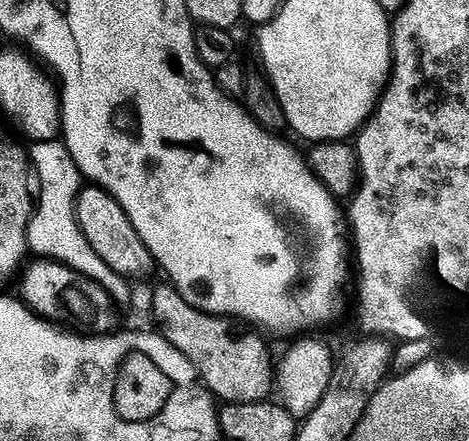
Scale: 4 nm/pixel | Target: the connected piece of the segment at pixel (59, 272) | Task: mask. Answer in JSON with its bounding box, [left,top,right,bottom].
[18,259,117,333]

